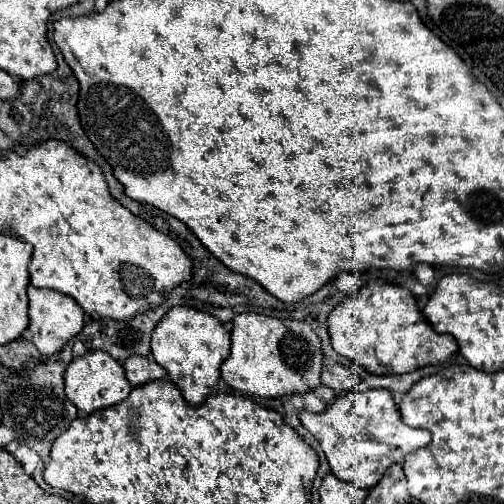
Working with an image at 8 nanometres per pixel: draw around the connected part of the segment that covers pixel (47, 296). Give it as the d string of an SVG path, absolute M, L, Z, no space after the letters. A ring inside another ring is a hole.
M29 287L29 339L39 349L41 355L59 353L85 325L83 309L69 295L51 291L51 289L35 289Z

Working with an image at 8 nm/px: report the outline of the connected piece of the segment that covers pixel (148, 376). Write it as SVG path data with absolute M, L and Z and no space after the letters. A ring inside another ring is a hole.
M133 355L131 359L127 359L123 363L123 367L125 367L125 373L127 373L131 387L141 387L143 383L163 379L167 375L163 371L163 367L159 367L159 363L155 363L155 359L151 359L151 357Z

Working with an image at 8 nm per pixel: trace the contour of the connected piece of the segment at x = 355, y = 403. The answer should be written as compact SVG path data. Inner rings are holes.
M369 389L365 393L351 391L339 395L331 407L327 407L327 411L303 411L299 419L303 427L319 441L329 459L331 473L361 489L375 487L389 465L403 461L407 453L423 449L431 441L431 433L427 429L411 429L401 421L393 395L387 389Z

